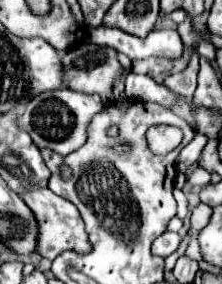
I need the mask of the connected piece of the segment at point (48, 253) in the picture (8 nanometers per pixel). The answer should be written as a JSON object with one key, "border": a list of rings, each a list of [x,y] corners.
{"border":[[[42,187],[42,189],[32,189],[32,191],[26,191],[20,195],[24,199],[24,203],[34,211],[36,215],[36,221],[38,221],[38,253],[44,257],[44,259],[50,259],[54,261],[62,251],[66,249],[72,249],[72,251],[78,251],[78,253],[86,253],[90,251],[90,243],[88,243],[88,235],[84,231],[84,223],[80,219],[80,213],[78,209],[64,197],[58,197],[54,195],[48,187]]]}

